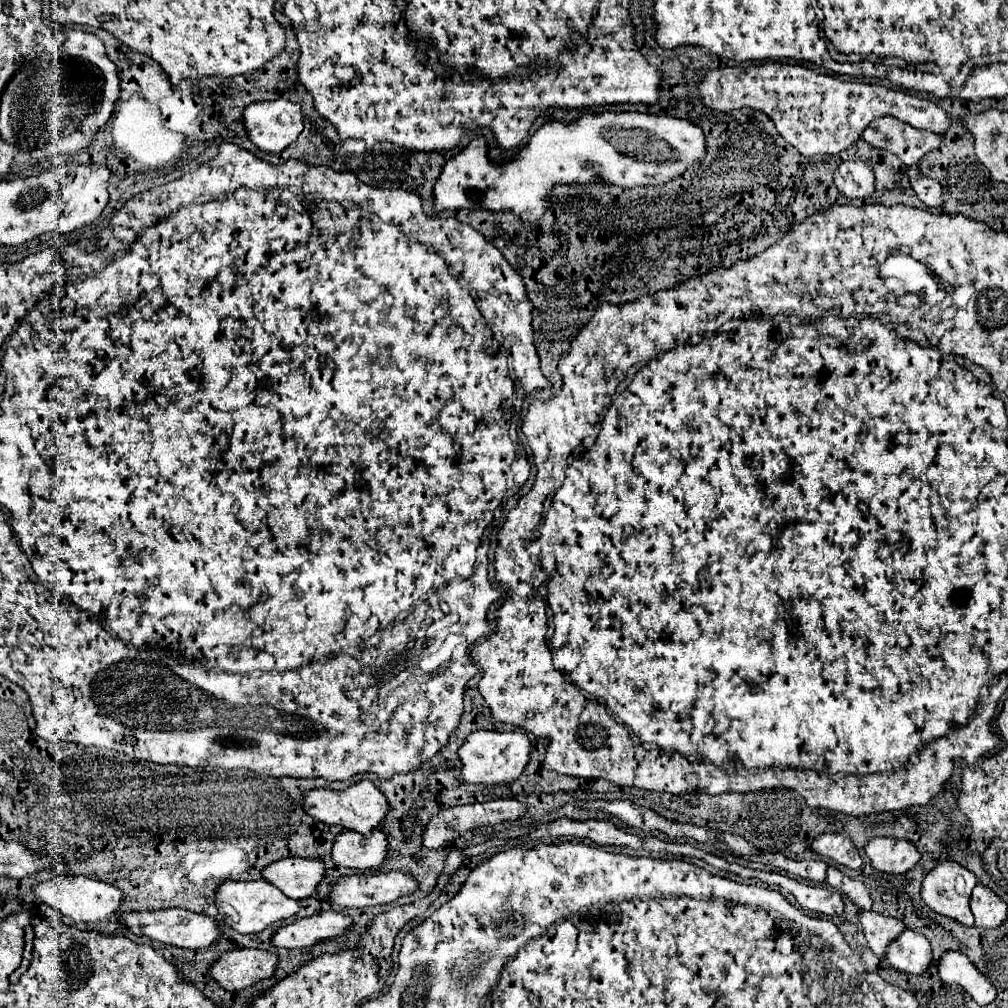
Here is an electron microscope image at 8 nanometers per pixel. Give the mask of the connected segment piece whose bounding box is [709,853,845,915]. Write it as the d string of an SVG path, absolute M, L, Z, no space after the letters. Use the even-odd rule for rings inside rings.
M709 853L709 865L717 867L721 871L733 872L742 878L755 878L771 887L781 887L785 891L789 891L797 903L813 913L821 913L821 915L841 915L845 909L843 897L839 891L831 889L831 887L817 887L817 885L809 885L797 879L791 879L787 875L778 872L758 871L738 863L730 863L725 861L723 857L717 857L713 853Z

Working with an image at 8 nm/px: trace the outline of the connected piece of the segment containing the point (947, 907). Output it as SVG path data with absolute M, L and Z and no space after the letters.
M955 861L935 865L923 879L921 899L937 915L955 919L957 923L971 927L973 917L969 909L971 891L977 885L977 877Z

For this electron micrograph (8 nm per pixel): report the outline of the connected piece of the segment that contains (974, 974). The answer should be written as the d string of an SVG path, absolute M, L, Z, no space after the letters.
M951 951L943 955L943 959L939 961L939 977L945 983L961 985L979 1005L989 1005L997 997L997 989L959 951Z

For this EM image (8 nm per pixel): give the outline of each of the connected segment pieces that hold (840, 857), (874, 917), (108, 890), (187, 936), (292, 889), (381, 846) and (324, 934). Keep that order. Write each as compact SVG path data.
M823 833L819 835L811 849L821 855L821 857L829 857L835 863L847 867L847 869L859 869L861 867L861 855L857 851L857 847L853 845L853 841L841 833Z
M873 911L861 913L861 925L863 925L863 933L869 941L871 951L877 955L885 955L887 945L891 941L895 941L895 937L899 937L899 933L903 933L903 929L905 929L903 921L899 921L895 917L883 917Z
M79 875L79 877L53 877L49 881L43 881L43 883L35 885L35 897L39 903L49 903L51 907L59 909L63 915L71 917L73 921L93 923L93 921L107 919L121 907L123 891L115 885Z
M187 909L123 913L121 923L125 923L131 929L131 933L135 933L135 935L145 935L153 941L161 941L161 943L169 943L169 945L175 945L175 947L181 947L181 949L193 949L193 951L207 949L209 945L213 945L221 937L221 927L213 917L193 913L193 911L187 911Z
M287 857L271 863L263 871L263 879L277 885L291 899L307 899L317 893L325 877L325 865L319 859Z
M381 829L371 835L343 831L333 843L333 861L349 869L377 869L387 857L387 837Z
M325 911L281 927L273 935L273 945L285 949L311 949L317 943L345 935L351 927L353 919L343 911Z

